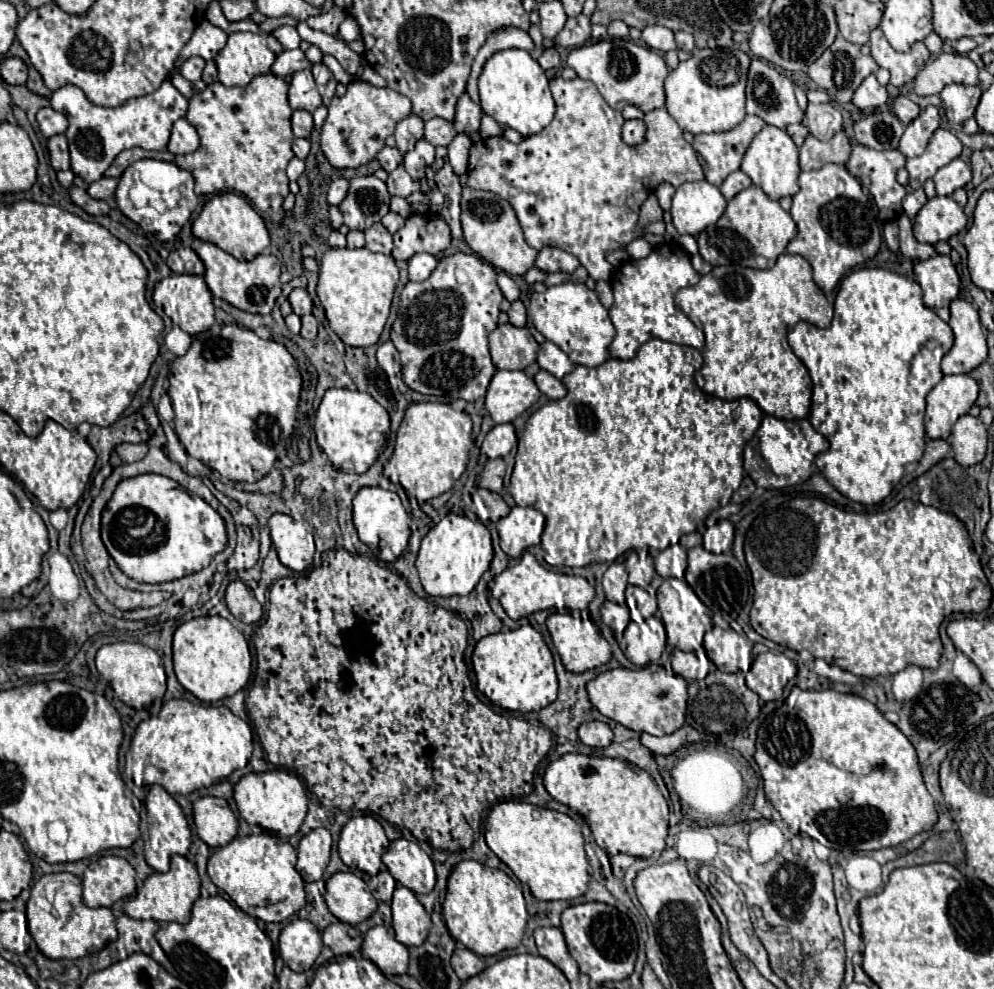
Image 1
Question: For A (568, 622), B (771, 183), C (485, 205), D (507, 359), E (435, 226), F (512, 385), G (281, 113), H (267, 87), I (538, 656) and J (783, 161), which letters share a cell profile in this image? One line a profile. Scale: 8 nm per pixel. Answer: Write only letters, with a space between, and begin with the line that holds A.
A
B J
C
D
E
F
G H
I

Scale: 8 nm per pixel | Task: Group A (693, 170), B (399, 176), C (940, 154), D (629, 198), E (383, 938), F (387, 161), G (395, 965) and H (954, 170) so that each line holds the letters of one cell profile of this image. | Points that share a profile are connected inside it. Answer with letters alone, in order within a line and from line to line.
A D
B
C
E G
F
H

